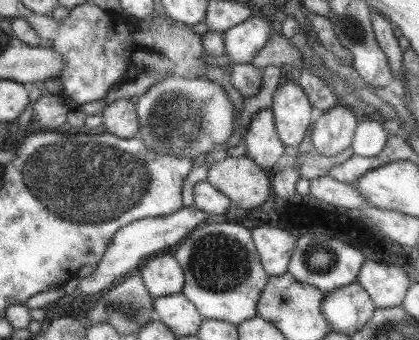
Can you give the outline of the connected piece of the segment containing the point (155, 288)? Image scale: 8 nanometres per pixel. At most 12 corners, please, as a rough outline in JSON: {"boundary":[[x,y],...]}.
{"boundary":[[173,256],[138,272],[152,300],[181,292],[184,273]]}

